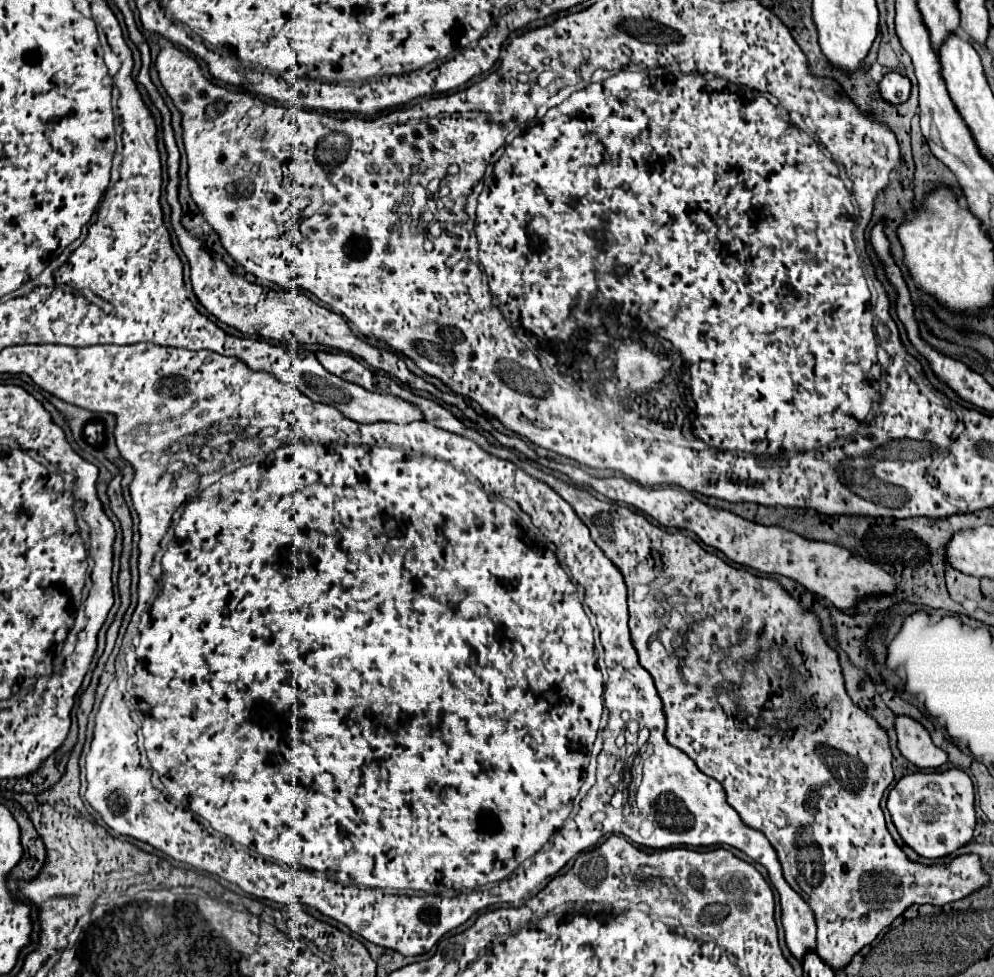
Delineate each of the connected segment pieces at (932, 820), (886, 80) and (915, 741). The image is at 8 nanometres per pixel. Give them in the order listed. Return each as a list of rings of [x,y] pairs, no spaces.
[[[963,770],[903,776],[889,792],[887,808],[903,842],[923,858],[943,858],[969,844],[977,824],[973,782]]]
[[[887,72],[883,76],[883,80],[879,82],[881,98],[891,106],[907,102],[909,90],[911,90],[911,82],[905,76],[901,76],[899,72]]]
[[[899,716],[895,730],[899,738],[897,746],[911,764],[919,768],[939,768],[947,762],[947,752],[931,742],[929,732],[917,720]]]

